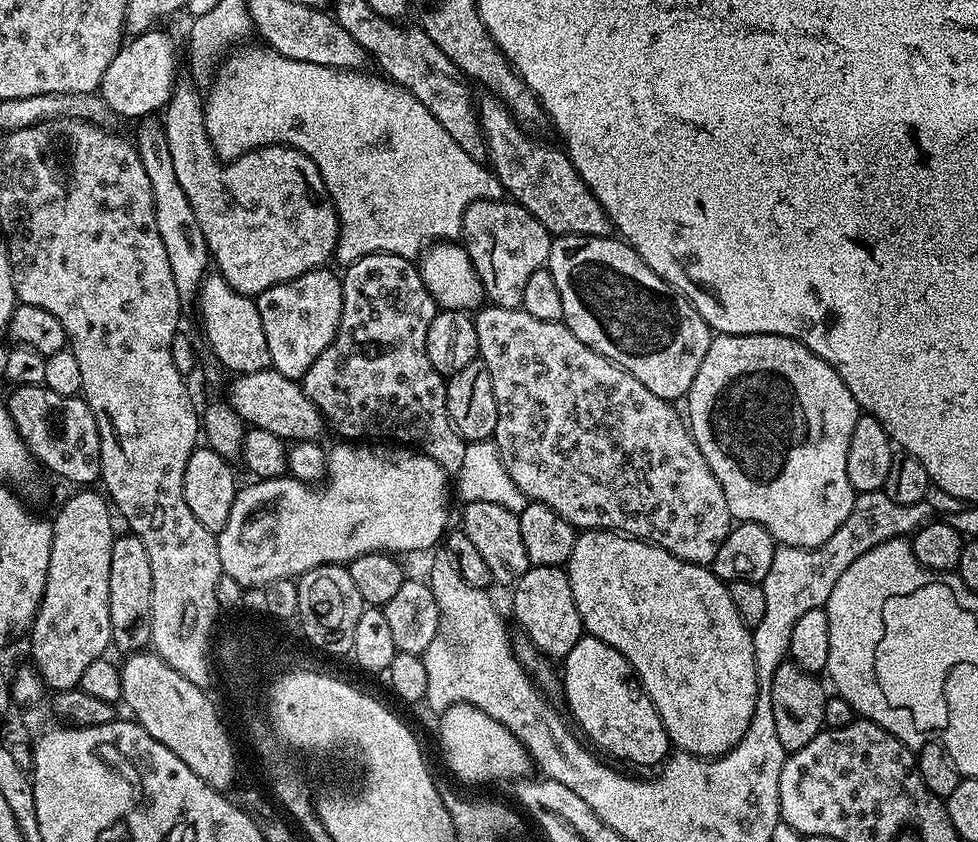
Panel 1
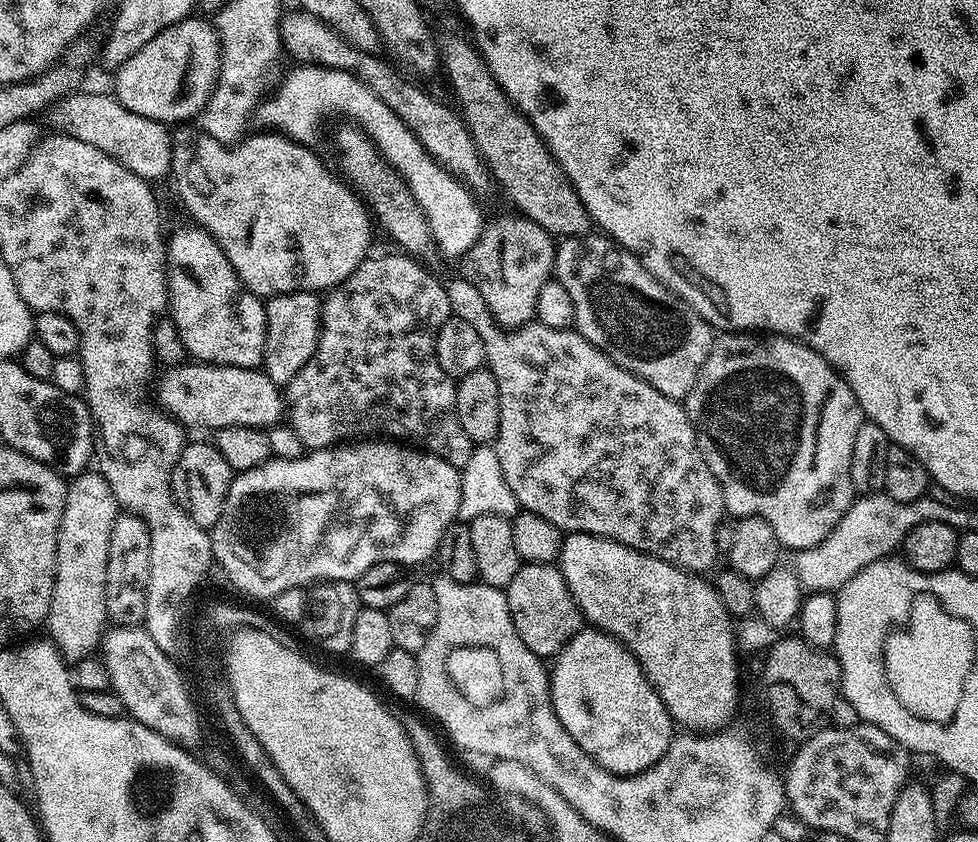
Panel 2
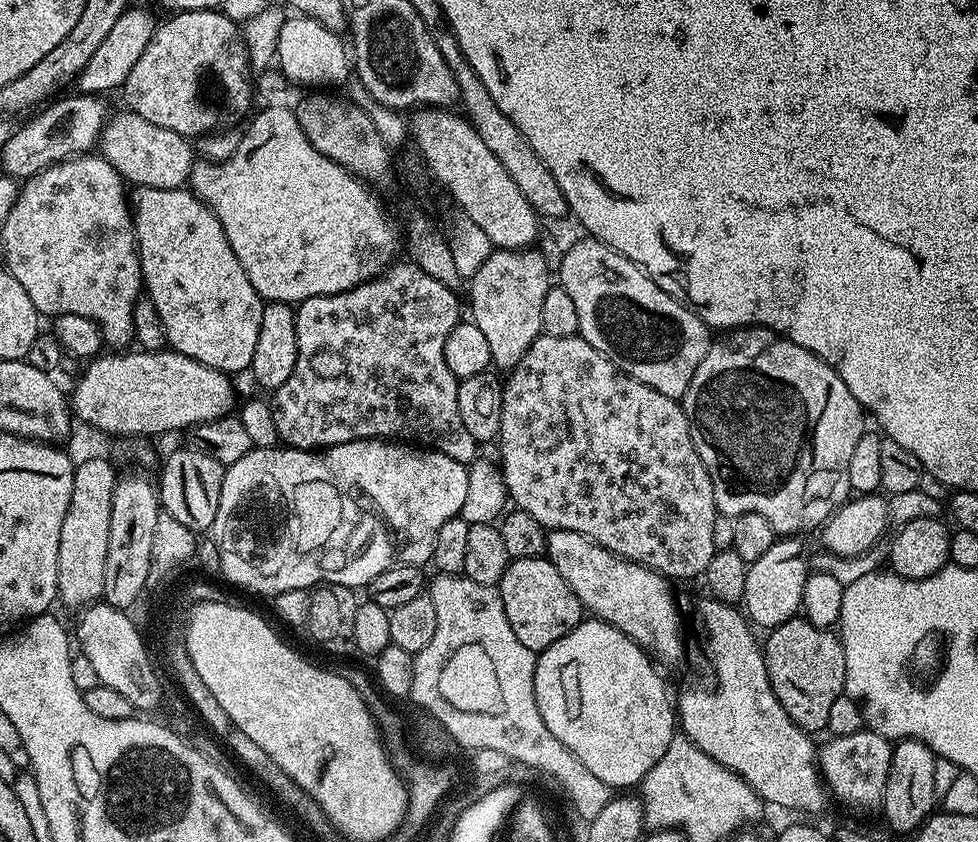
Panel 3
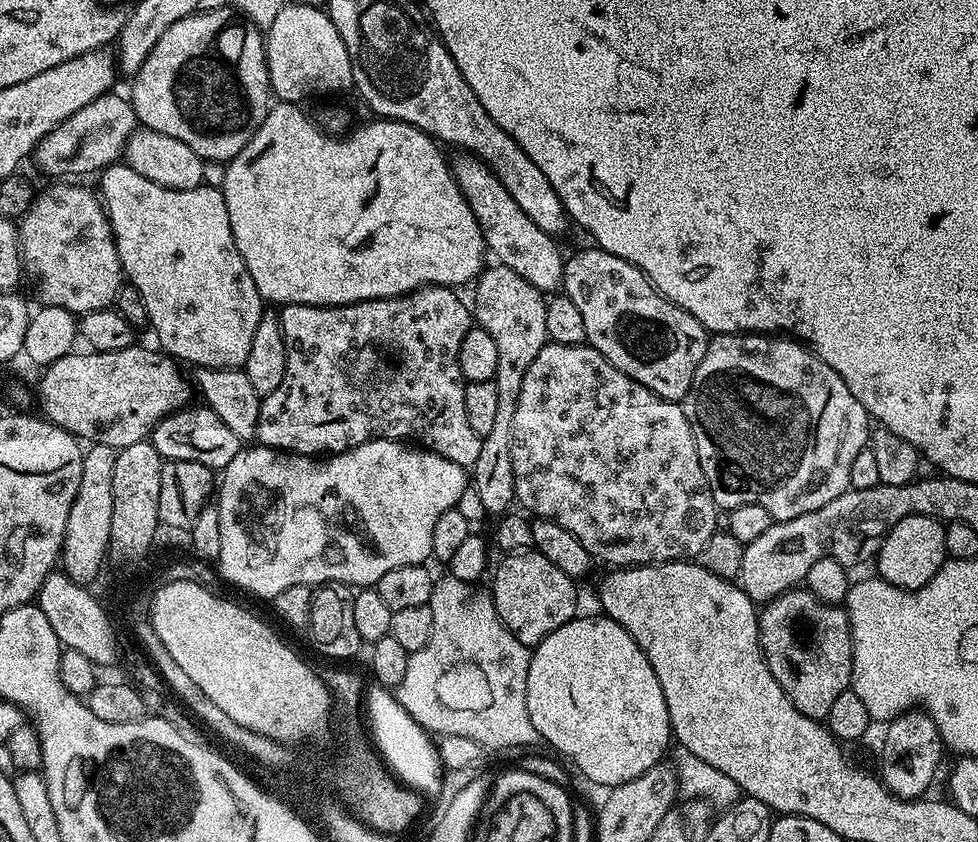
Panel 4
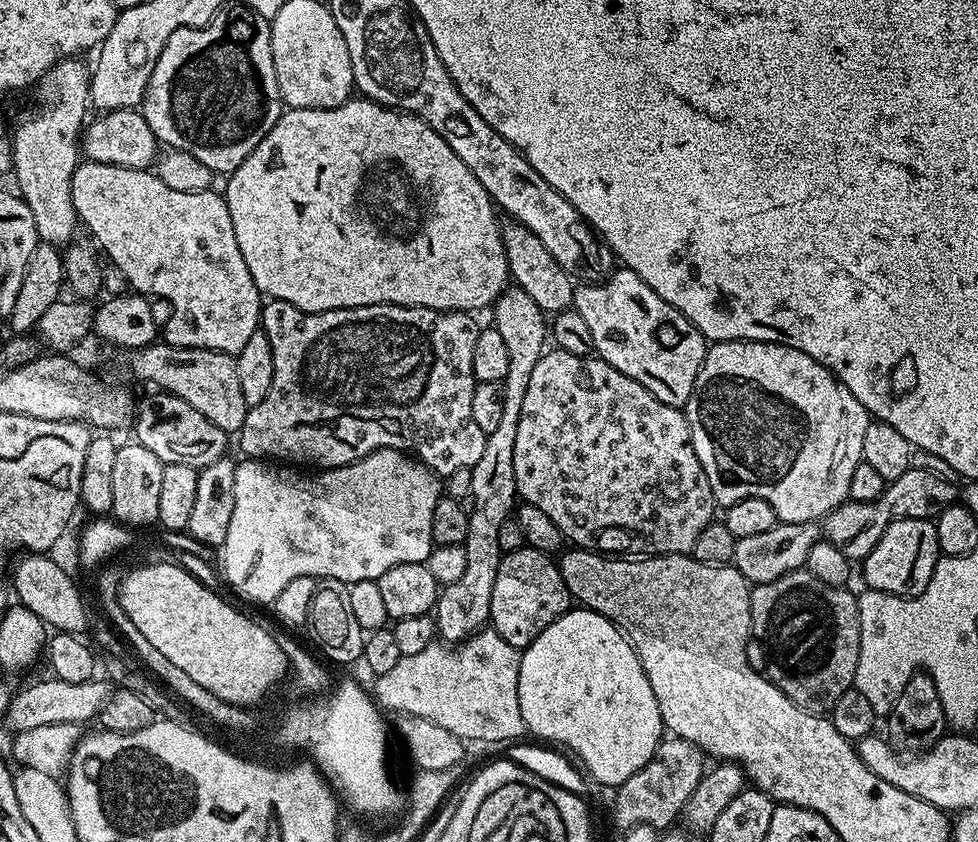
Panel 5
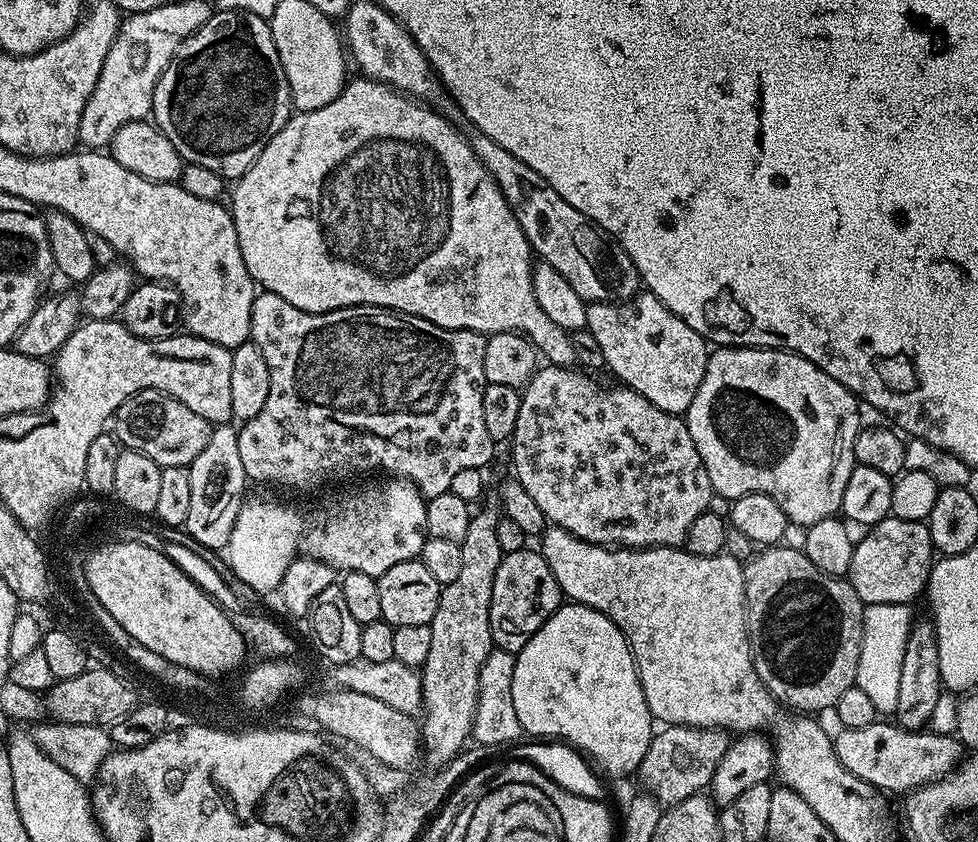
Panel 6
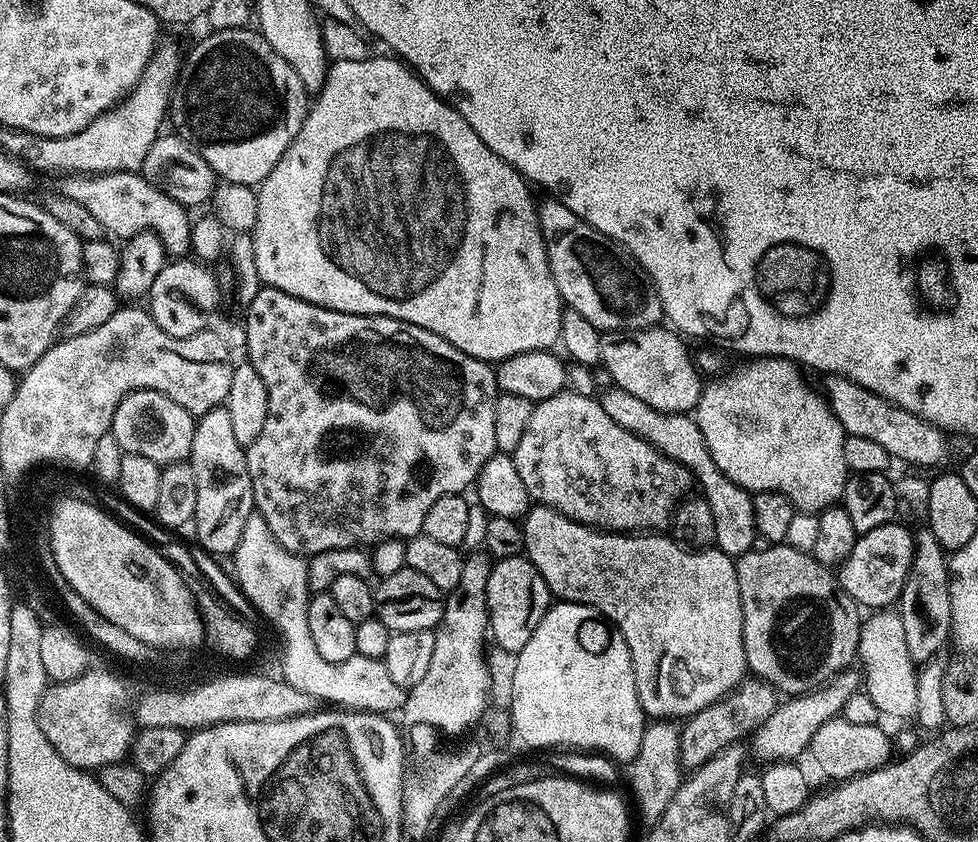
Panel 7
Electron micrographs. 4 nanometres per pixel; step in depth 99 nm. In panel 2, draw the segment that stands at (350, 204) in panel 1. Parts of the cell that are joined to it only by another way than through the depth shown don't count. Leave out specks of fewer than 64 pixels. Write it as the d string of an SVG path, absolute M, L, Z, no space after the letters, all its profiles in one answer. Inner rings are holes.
M296 66L277 86L276 93L269 100L260 100L254 120L260 123L261 129L275 130L282 136L289 136L291 140L311 145L324 116L344 116L340 118L361 128L375 142L376 148L384 155L386 162L394 166L424 211L439 255L463 258L474 242L478 242L486 216L480 213L476 205L477 197L426 151L422 142L414 138L406 122L402 122L402 118L398 118L398 114L394 114L394 110L390 110L390 106L386 106L378 94L370 91L355 72L319 66Z

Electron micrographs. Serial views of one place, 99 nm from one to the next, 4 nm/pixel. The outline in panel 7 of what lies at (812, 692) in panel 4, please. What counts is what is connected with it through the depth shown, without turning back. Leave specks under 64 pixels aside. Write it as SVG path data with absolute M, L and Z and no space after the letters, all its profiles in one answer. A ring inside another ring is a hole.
M785 542L760 546L764 548L756 546L735 557L744 615L744 649L748 672L788 698L823 688L841 672L853 667L860 650L862 623L861 609L850 598L850 594L846 594L833 569L819 564L815 556L807 551L799 552L790 545Z

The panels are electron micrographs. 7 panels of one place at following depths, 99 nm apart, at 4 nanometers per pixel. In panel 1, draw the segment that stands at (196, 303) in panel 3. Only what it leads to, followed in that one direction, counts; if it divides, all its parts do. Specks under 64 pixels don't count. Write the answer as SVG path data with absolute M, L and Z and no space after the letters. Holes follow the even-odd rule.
M209 274L205 276L204 281L200 283L198 293L198 305L200 304L200 324L204 327L204 336L208 339L207 351L215 356L221 369L232 371L232 374L243 374L245 372L261 372L262 369L269 367L272 363L268 347L264 341L264 331L258 318L258 310L253 297L243 296L236 292L225 282L218 274Z

